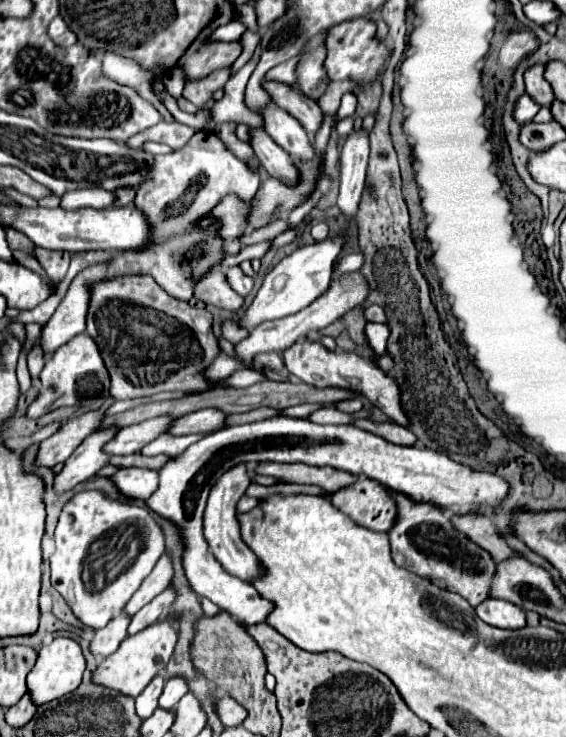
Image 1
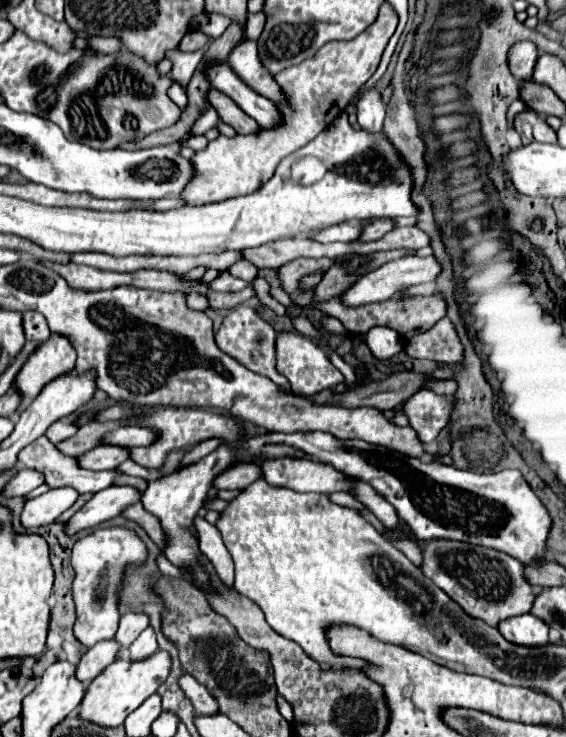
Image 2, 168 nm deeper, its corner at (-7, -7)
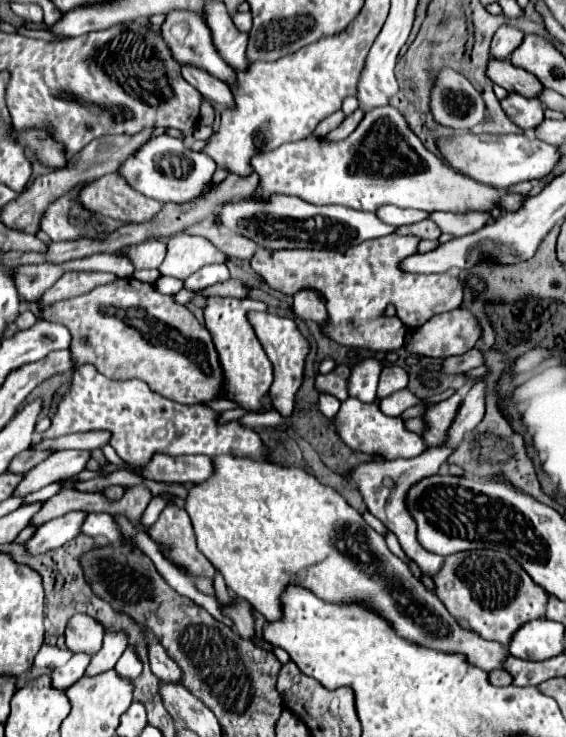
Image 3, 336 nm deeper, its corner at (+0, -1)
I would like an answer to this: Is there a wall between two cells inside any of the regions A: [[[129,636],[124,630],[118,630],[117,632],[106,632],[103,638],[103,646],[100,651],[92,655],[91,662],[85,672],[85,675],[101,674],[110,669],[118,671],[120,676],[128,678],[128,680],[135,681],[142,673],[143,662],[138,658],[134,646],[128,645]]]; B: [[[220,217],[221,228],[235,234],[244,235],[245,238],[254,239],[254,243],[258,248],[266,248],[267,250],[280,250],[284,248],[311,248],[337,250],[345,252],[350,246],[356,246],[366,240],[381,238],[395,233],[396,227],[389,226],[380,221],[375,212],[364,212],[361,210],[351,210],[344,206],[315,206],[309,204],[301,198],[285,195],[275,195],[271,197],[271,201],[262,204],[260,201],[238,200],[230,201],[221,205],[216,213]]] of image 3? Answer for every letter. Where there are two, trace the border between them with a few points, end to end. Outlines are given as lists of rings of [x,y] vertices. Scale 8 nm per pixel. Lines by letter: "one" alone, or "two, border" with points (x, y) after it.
A: two, border (129, 645), (115, 662), (115, 668)
B: one

